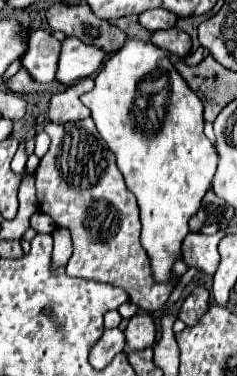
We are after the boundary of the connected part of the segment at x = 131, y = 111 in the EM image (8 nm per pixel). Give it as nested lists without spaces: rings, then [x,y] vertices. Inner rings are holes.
[[[128,39],[118,53],[108,57],[94,81],[96,87],[82,95],[82,103],[90,107],[90,117],[94,119],[96,129],[106,145],[116,155],[118,169],[124,175],[126,187],[138,199],[142,247],[150,257],[152,277],[158,283],[172,283],[178,287],[182,277],[174,273],[174,263],[182,259],[182,241],[188,235],[188,221],[194,217],[194,213],[198,213],[202,197],[212,187],[212,177],[218,165],[218,153],[202,131],[202,103],[172,67],[168,51],[138,39]]]

